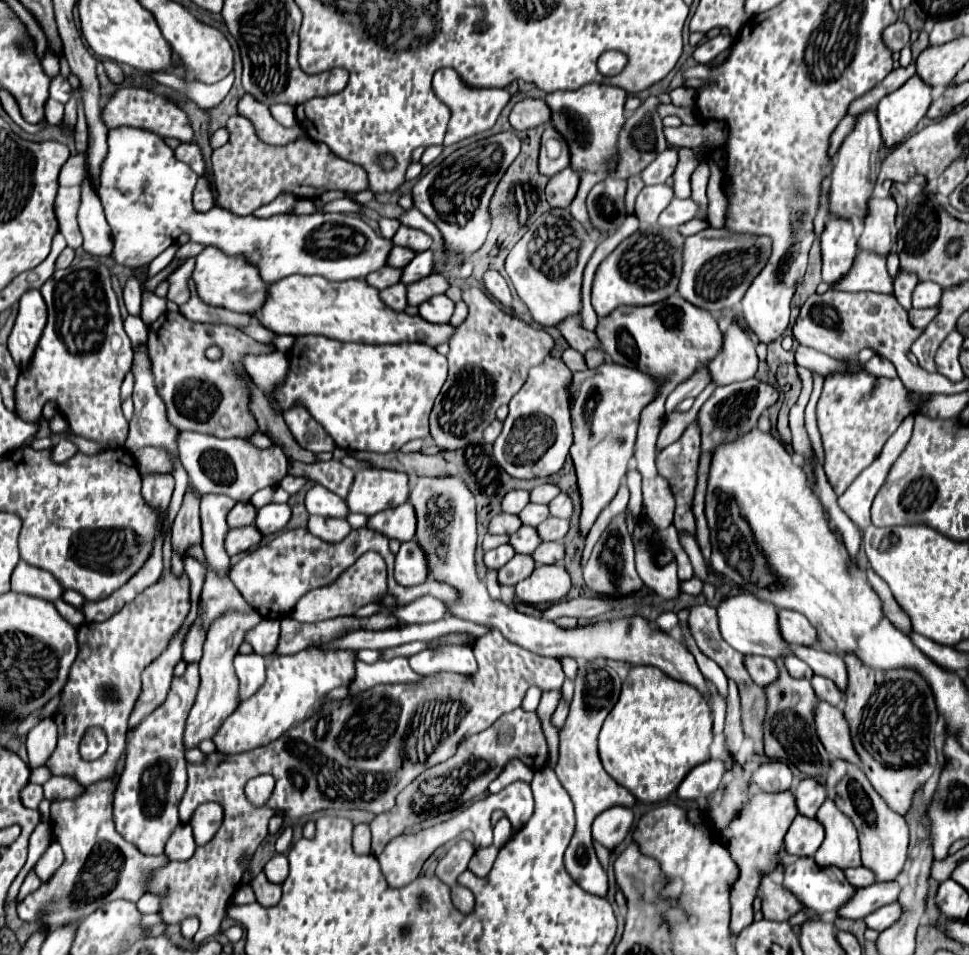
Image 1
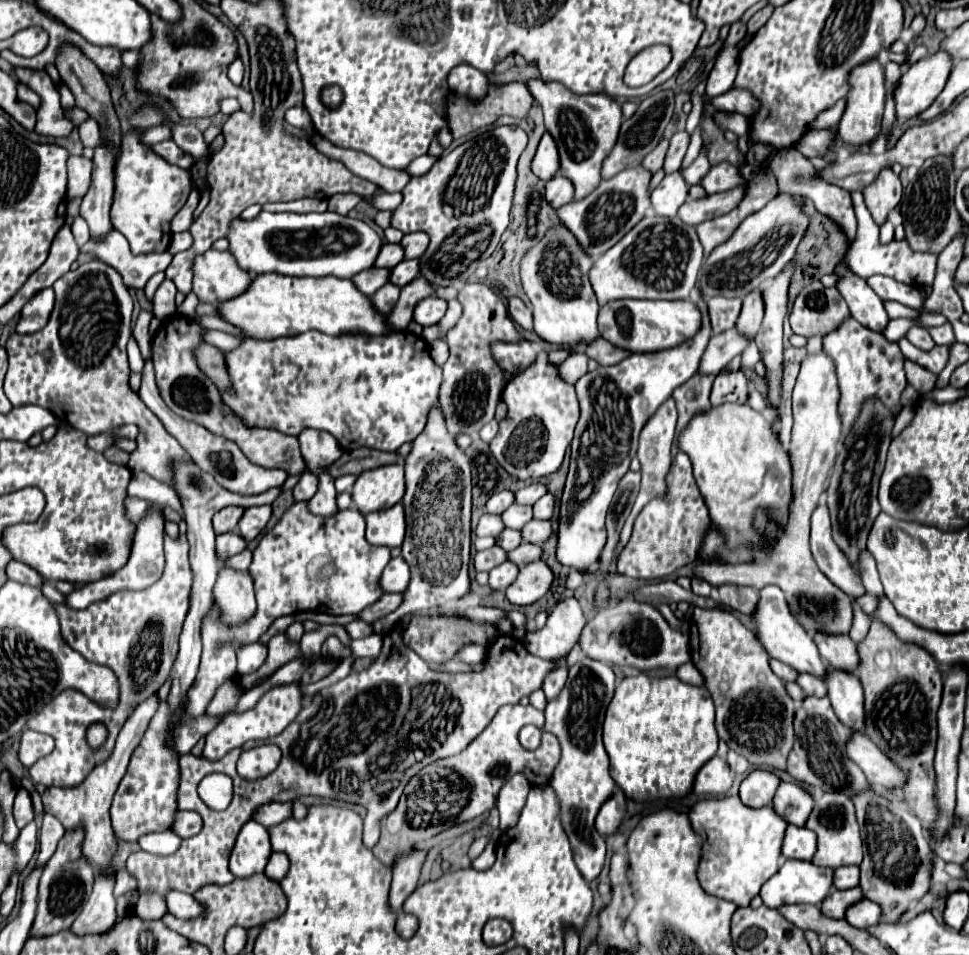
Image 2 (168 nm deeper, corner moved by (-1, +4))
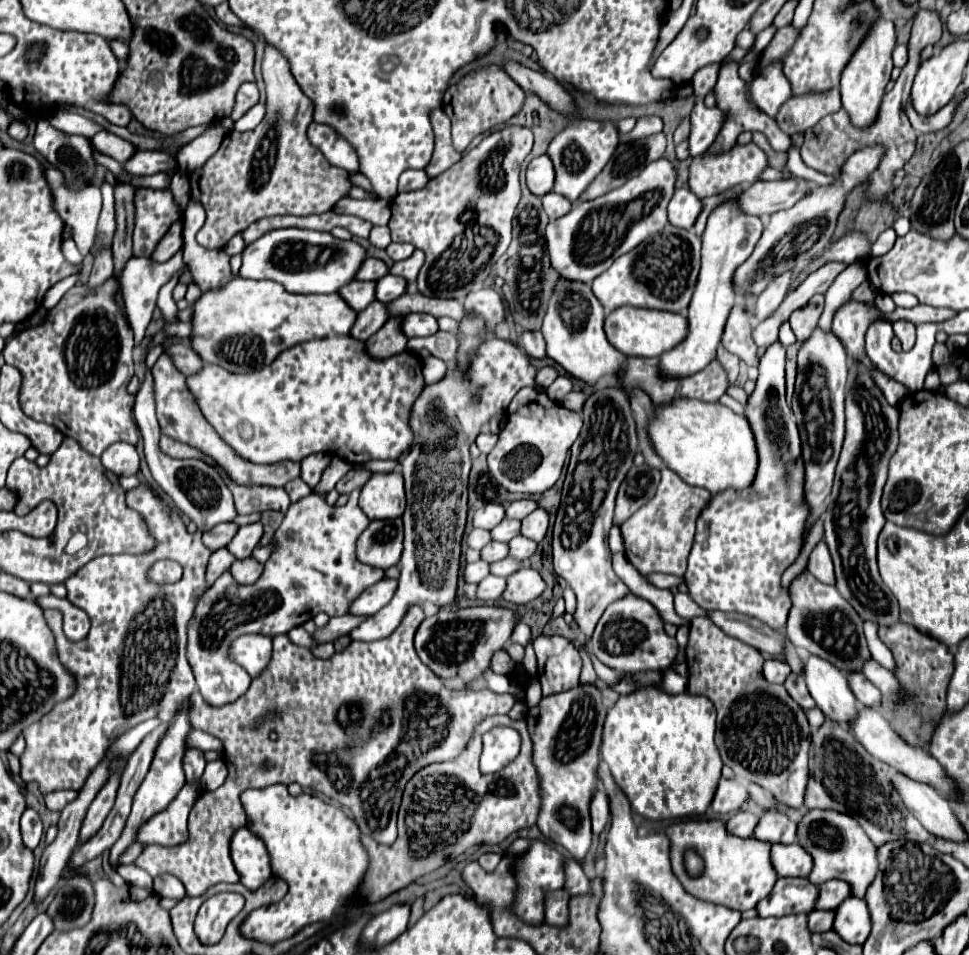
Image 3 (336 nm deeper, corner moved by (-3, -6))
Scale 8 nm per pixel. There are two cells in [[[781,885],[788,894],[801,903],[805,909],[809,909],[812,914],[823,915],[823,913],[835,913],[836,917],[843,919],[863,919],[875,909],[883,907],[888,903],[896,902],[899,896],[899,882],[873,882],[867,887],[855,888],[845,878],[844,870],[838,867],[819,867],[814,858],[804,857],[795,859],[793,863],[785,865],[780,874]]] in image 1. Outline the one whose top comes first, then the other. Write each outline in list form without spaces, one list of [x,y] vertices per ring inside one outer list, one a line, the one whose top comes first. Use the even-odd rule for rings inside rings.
[[[804,857],[795,859],[793,863],[785,865],[780,874],[781,885],[788,894],[801,903],[805,909],[809,909],[812,914],[823,915],[823,913],[835,913],[851,898],[852,892],[857,890],[845,878],[844,870],[838,867],[819,867],[814,858]]]
[[[873,882],[867,887],[860,887],[851,894],[851,898],[837,910],[836,917],[843,919],[863,919],[875,909],[888,903],[896,902],[899,896],[899,882]]]

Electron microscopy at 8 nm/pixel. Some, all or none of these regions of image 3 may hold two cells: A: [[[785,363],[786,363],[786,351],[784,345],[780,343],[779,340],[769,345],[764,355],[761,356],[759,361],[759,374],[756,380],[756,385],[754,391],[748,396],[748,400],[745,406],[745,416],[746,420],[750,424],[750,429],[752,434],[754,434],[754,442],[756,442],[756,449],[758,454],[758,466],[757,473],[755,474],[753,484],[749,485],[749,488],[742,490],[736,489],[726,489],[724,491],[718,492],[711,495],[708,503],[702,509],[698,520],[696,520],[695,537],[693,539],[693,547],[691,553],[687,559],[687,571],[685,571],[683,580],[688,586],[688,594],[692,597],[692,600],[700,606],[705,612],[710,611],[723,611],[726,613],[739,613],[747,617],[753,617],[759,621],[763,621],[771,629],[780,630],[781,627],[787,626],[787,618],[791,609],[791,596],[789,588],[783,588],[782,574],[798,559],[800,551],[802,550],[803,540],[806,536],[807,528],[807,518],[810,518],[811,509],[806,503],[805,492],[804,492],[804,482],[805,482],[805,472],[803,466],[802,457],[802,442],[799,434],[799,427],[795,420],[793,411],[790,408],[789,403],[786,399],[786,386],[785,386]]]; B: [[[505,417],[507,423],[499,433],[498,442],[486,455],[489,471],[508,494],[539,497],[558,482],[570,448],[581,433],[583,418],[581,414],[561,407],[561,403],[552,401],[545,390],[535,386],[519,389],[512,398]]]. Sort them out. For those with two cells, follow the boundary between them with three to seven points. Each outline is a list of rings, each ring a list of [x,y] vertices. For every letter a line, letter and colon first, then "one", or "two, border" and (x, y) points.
A: one
B: one

